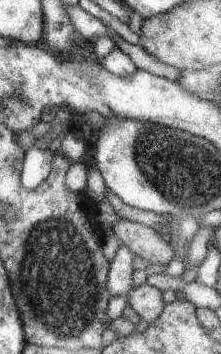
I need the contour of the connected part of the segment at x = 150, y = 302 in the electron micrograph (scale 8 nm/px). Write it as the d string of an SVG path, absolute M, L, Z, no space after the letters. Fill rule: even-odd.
M148 284L134 287L128 294L127 313L134 318L145 319L148 324L151 324L161 316L165 308L163 295L164 293L157 287Z

